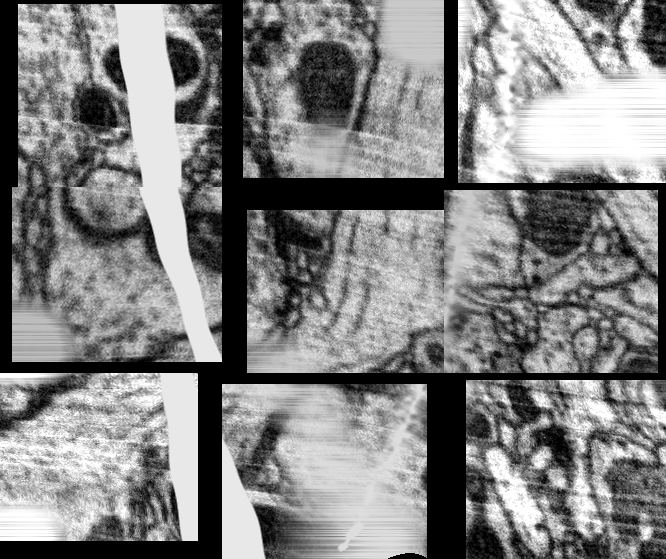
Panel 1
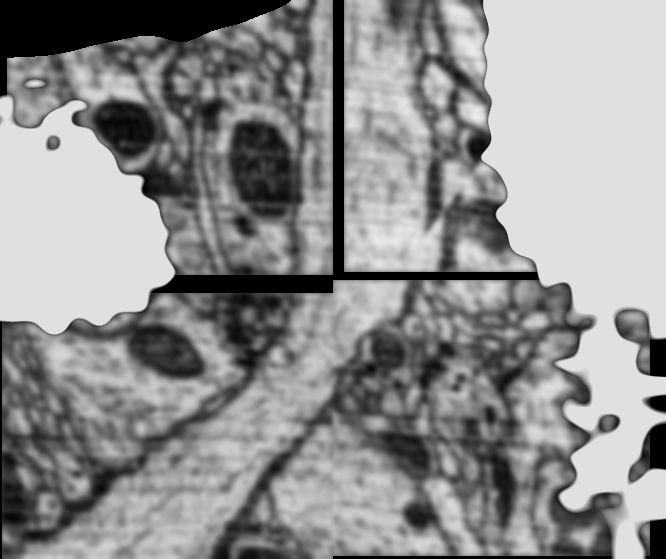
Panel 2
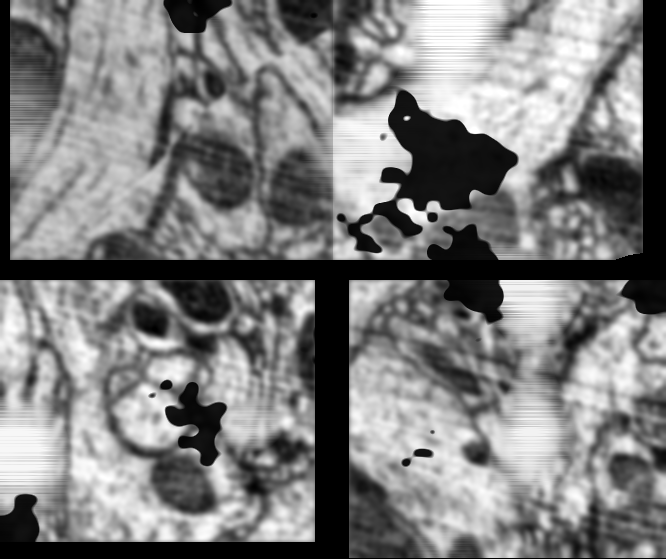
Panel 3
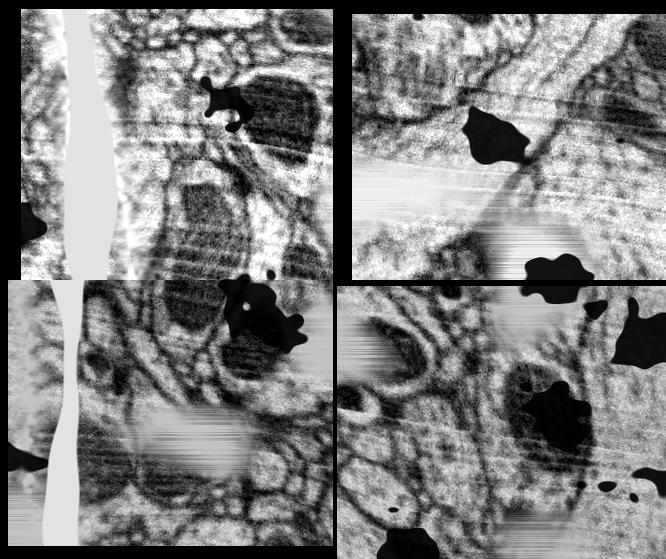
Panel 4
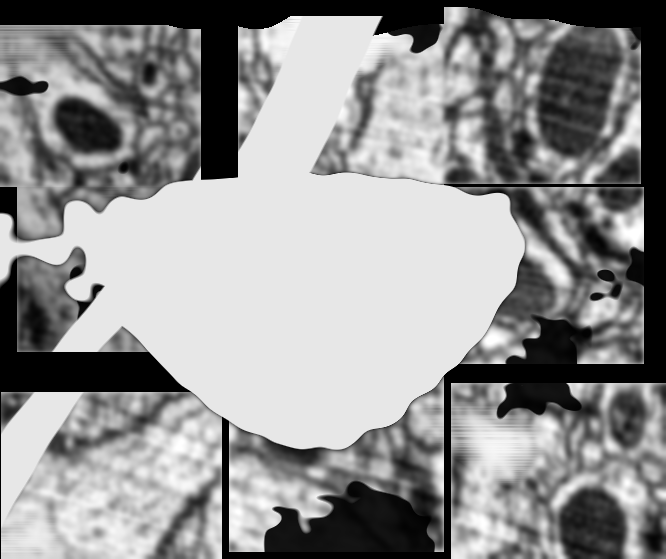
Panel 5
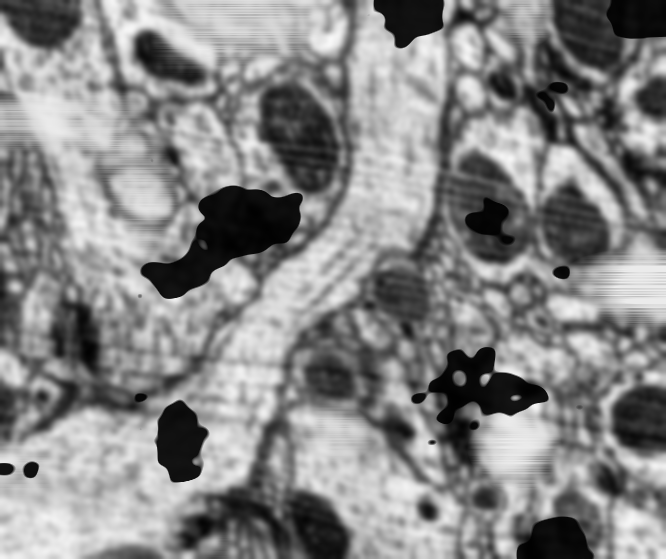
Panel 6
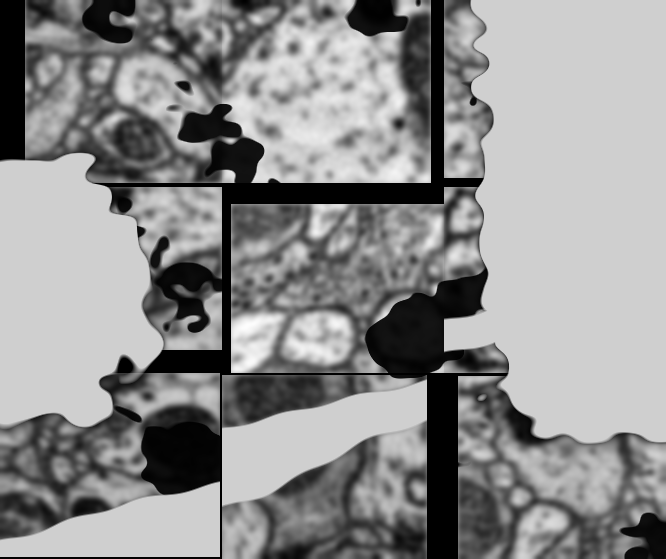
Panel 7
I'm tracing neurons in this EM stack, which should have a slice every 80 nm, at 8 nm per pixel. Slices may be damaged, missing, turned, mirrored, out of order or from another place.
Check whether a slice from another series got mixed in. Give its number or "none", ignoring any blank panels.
7

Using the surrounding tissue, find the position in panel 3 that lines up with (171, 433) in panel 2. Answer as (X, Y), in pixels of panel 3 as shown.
(509, 19)

